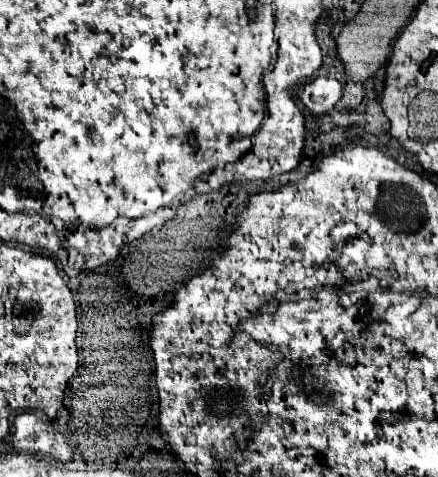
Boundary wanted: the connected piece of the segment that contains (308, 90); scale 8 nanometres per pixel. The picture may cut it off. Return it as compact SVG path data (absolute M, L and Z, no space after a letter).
M316 77L310 83L306 83L298 95L312 113L326 113L340 101L342 93L344 87L338 79Z

